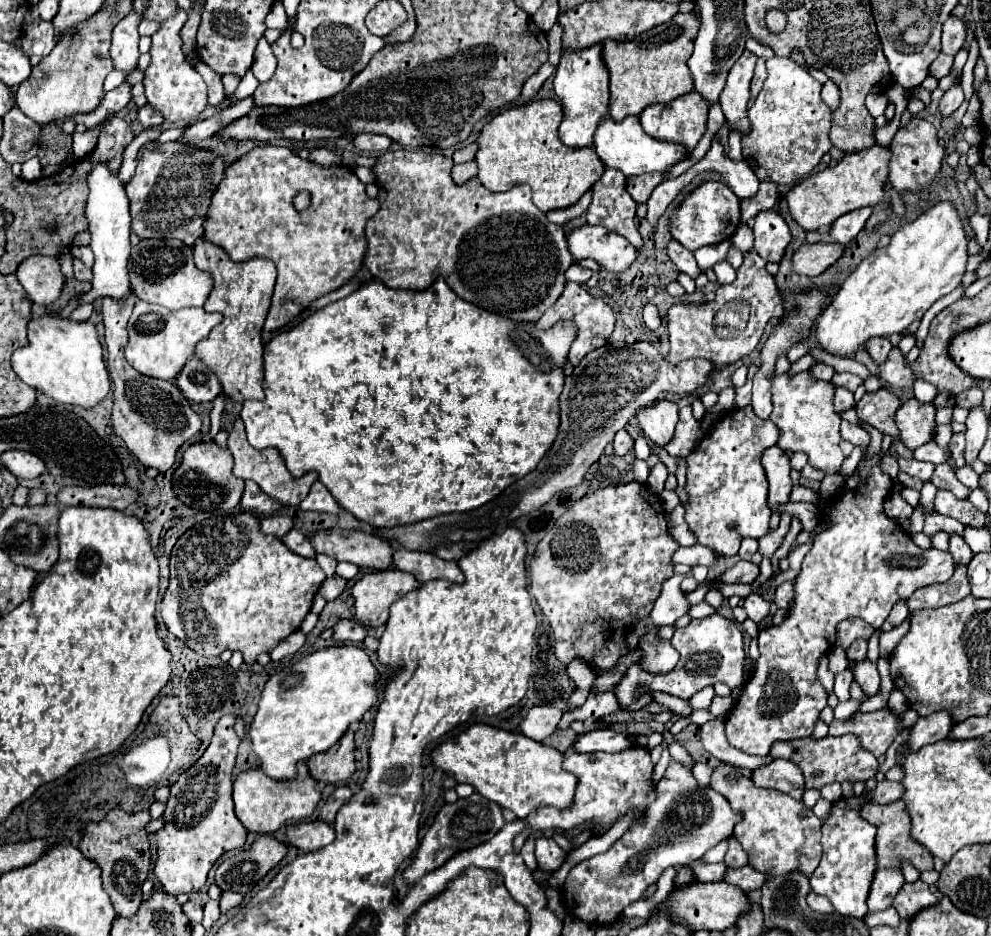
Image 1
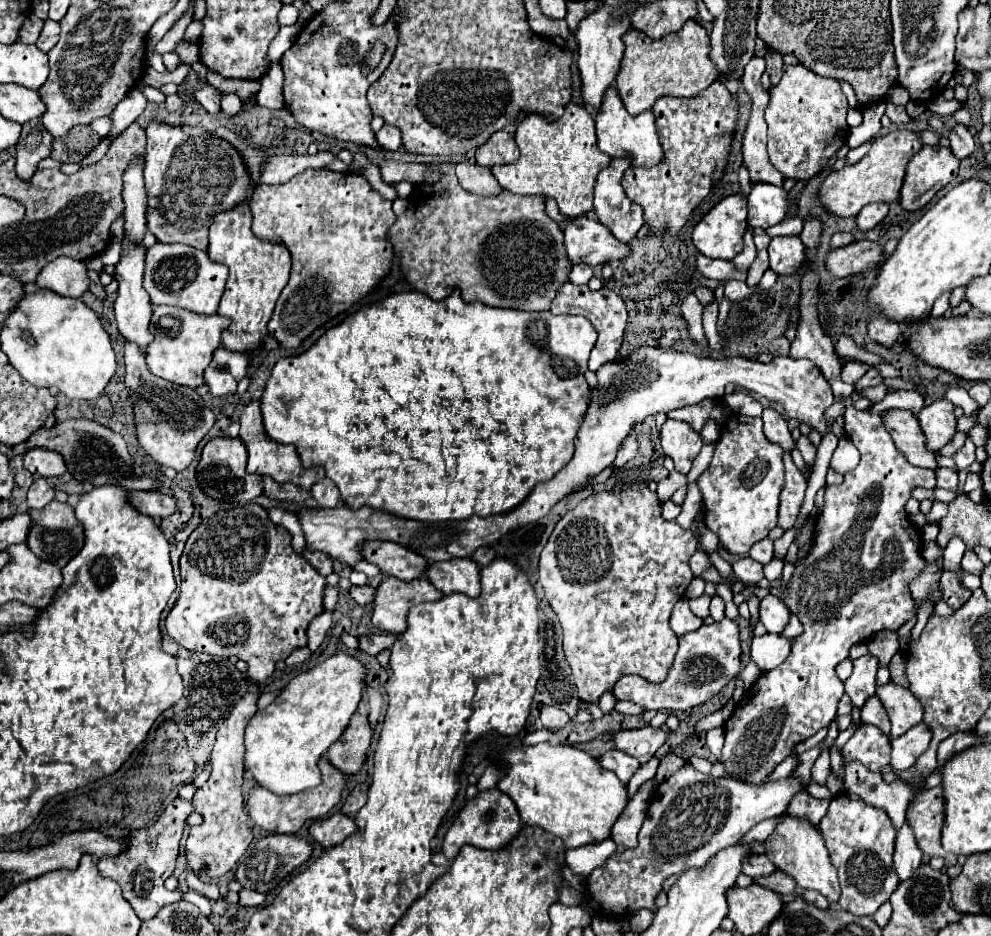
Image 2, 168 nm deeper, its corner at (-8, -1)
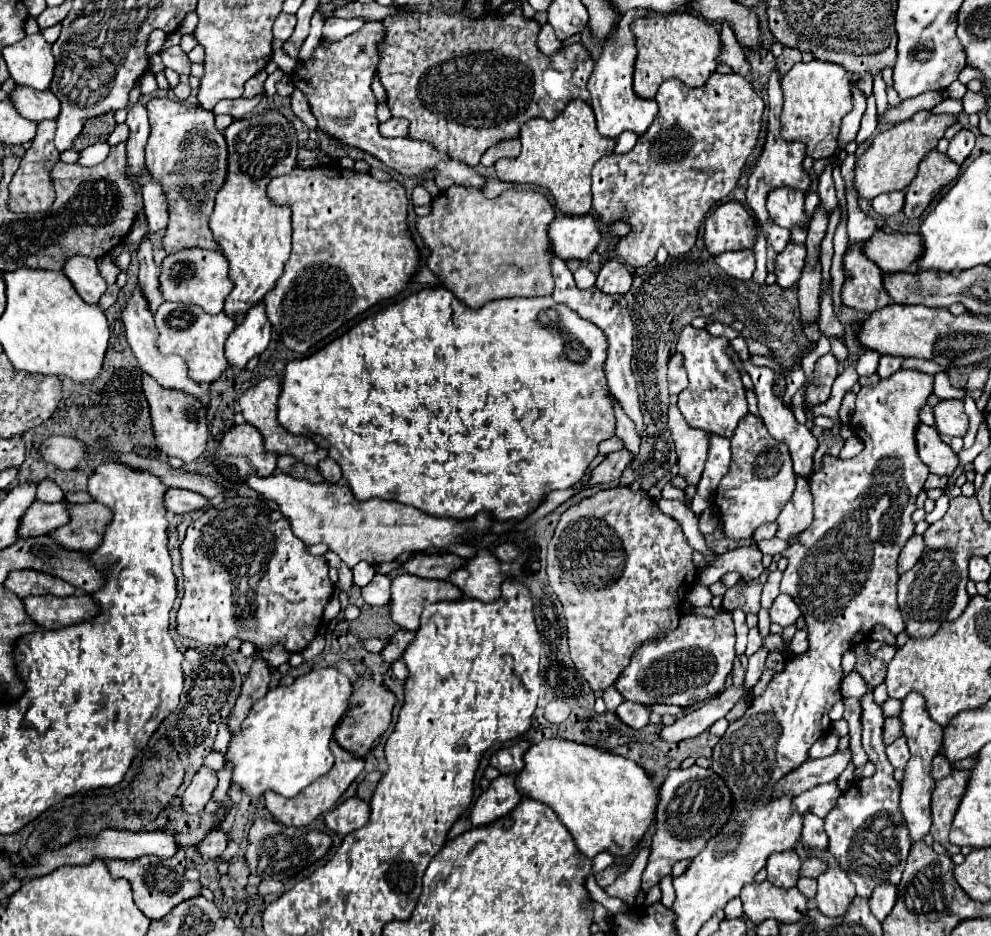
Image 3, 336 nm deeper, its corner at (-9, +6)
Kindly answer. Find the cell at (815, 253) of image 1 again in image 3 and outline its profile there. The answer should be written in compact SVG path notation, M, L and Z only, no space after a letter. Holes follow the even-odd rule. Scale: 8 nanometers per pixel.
M878 230L864 248L866 256L874 260L882 272L906 272L914 260L922 256L922 236L918 234L886 234Z

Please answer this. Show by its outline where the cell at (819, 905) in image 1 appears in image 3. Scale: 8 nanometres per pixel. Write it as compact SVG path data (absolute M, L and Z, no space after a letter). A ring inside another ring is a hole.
M800 878L796 888L798 888L808 900L812 900L814 894L816 894L816 880L814 880L814 878Z

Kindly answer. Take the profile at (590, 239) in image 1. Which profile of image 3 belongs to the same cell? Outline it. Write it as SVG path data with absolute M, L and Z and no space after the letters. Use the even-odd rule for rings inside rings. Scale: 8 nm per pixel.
M556 216L548 228L552 250L562 260L586 260L600 244L596 220L588 216Z

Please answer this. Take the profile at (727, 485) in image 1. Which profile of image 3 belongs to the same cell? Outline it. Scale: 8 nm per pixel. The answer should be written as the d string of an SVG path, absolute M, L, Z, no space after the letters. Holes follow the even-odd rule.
M748 414L732 436L732 466L716 490L716 506L722 514L724 532L734 540L742 540L752 538L760 524L776 522L780 510L794 492L794 484L796 474L788 448L766 432L758 416Z

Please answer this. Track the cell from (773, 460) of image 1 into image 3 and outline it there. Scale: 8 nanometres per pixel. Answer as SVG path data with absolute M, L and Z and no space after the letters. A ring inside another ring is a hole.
M796 480L794 496L788 500L788 504L782 508L776 524L778 532L776 536L782 540L790 540L798 534L802 534L814 520L814 506L812 506L812 494L806 480Z

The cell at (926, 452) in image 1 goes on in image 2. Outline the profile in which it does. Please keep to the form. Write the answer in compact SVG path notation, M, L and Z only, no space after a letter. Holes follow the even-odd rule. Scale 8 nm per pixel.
M967 439L967 443L953 455L953 461L955 461L959 471L967 469L975 461L975 445L971 439Z

